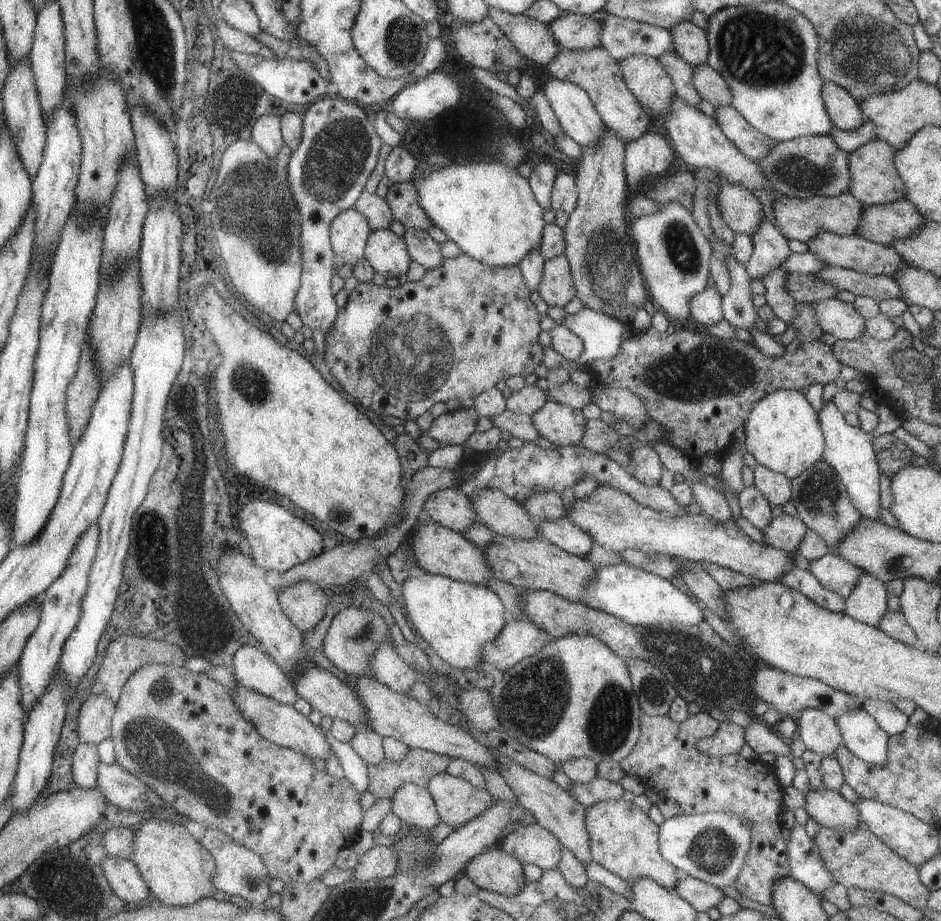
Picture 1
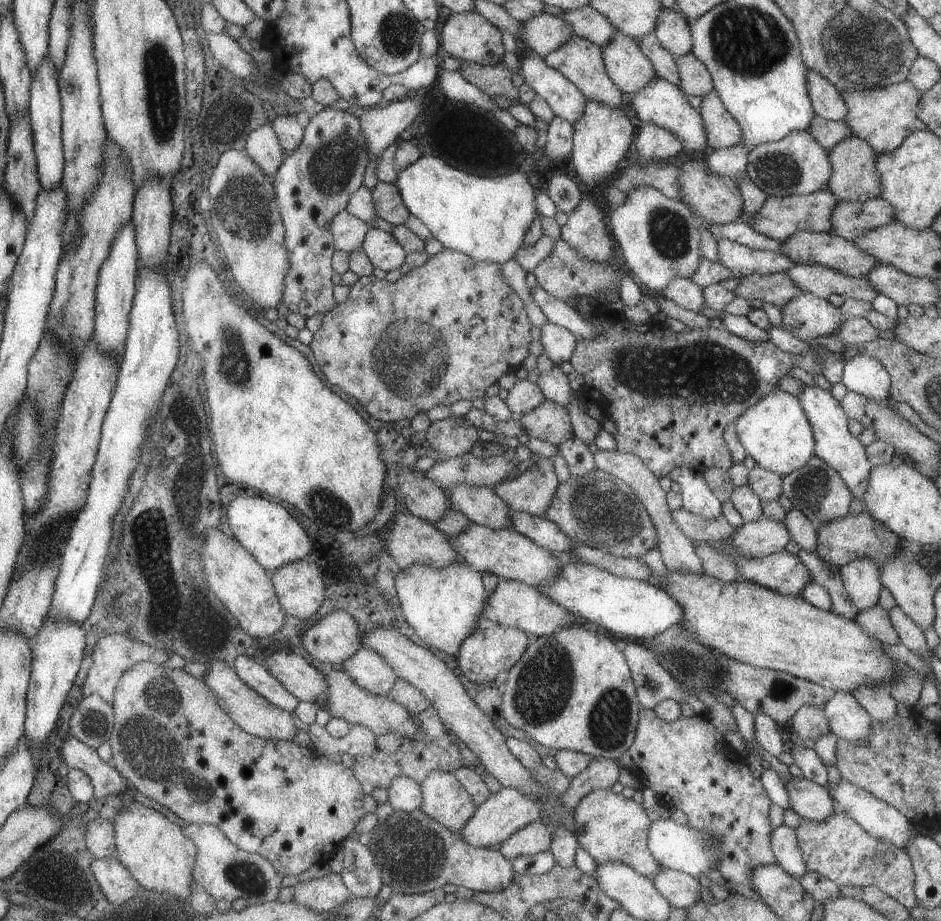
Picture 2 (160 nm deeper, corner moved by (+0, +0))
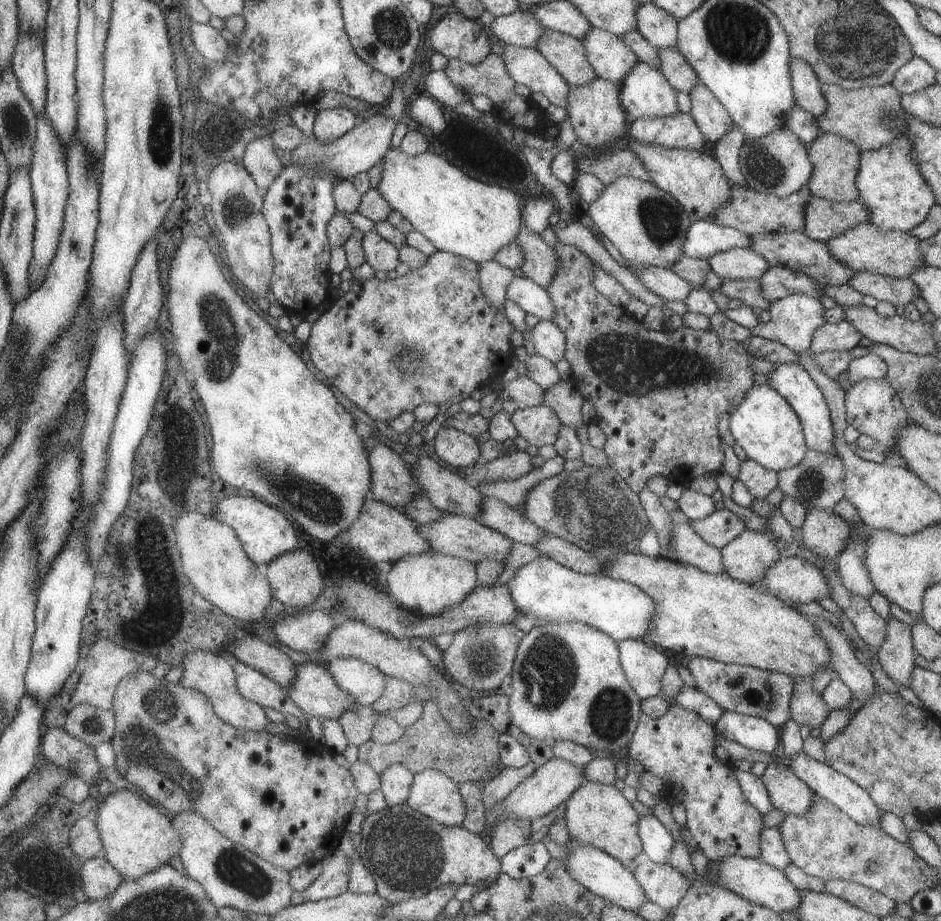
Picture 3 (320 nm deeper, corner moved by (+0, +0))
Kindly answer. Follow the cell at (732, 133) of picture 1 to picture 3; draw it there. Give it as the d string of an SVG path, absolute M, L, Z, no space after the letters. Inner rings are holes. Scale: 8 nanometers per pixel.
M703 83L692 86L687 94L691 105L689 113L705 137L709 149L733 122L725 107Z

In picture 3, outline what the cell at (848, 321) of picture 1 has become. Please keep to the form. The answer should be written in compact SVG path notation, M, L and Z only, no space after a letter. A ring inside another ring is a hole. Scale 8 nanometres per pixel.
M791 293L789 296L770 302L767 310L770 312L769 321L757 323L749 329L750 334L760 336L765 340L775 340L795 353L807 350L814 330L825 323L823 320L824 308L819 299L806 294Z

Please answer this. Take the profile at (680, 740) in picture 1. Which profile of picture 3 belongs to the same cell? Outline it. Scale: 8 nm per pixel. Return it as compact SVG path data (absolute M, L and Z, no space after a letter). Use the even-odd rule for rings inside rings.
M673 704L660 717L639 716L627 752L629 758L662 778L667 788L681 784L685 826L708 861L715 862L727 855L757 859L763 829L760 813L741 793L734 776L735 769L713 756L715 737L714 724L710 725L695 712Z

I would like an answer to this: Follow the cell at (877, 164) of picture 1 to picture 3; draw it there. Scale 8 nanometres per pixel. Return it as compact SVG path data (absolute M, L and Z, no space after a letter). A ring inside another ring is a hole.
M821 133L805 145L805 150L812 166L805 184L811 195L818 199L837 202L858 200L854 180L859 166L860 150L852 142L839 135Z

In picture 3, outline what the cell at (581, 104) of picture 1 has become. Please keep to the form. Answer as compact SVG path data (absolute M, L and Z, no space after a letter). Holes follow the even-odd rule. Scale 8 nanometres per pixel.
M503 44L500 57L515 84L527 86L531 93L541 92L556 107L566 107L570 85L535 47Z

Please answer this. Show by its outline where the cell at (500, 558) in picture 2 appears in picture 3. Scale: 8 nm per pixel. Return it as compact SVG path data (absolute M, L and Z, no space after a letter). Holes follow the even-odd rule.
M443 513L434 521L416 526L416 531L425 539L433 553L463 557L477 564L483 557L495 557L505 563L512 540L478 523L473 517Z

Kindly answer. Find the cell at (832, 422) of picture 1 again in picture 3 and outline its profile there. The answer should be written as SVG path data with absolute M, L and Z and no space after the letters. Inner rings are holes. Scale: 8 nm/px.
M775 363L774 365L773 370L765 375L765 378L767 378L766 384L775 392L778 392L779 396L789 404L797 415L801 423L806 448L838 455L832 443L833 431L830 412L815 382L811 380L799 363Z

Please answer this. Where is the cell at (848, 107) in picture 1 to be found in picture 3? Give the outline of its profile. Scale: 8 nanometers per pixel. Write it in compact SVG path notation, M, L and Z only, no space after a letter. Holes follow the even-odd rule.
M790 57L790 85L795 105L809 115L819 116L826 109L826 102L819 90L819 79L812 68L800 58Z

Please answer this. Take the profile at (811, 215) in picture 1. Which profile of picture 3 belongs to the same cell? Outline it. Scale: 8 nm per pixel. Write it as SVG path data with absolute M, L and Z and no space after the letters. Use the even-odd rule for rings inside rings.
M729 183L728 199L714 210L711 220L719 226L732 228L748 237L761 233L788 233L802 231L804 223L804 204L811 196L807 185L783 198L777 195L766 195L745 185Z

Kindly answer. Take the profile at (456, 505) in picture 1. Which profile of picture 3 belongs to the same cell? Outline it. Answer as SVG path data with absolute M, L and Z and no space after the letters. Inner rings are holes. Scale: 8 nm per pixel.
M373 434L361 440L370 466L369 491L375 500L398 509L419 494L420 486L397 453L375 440Z

